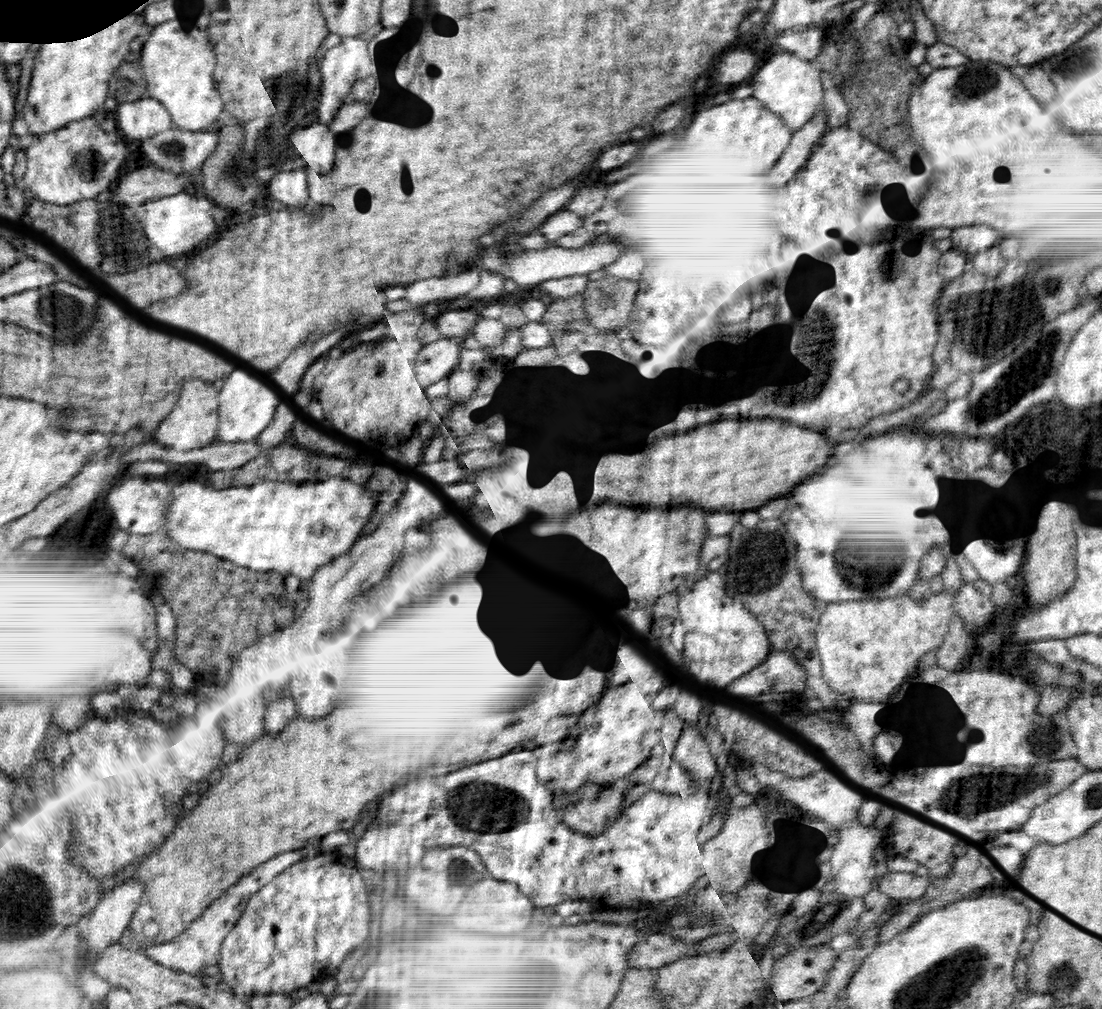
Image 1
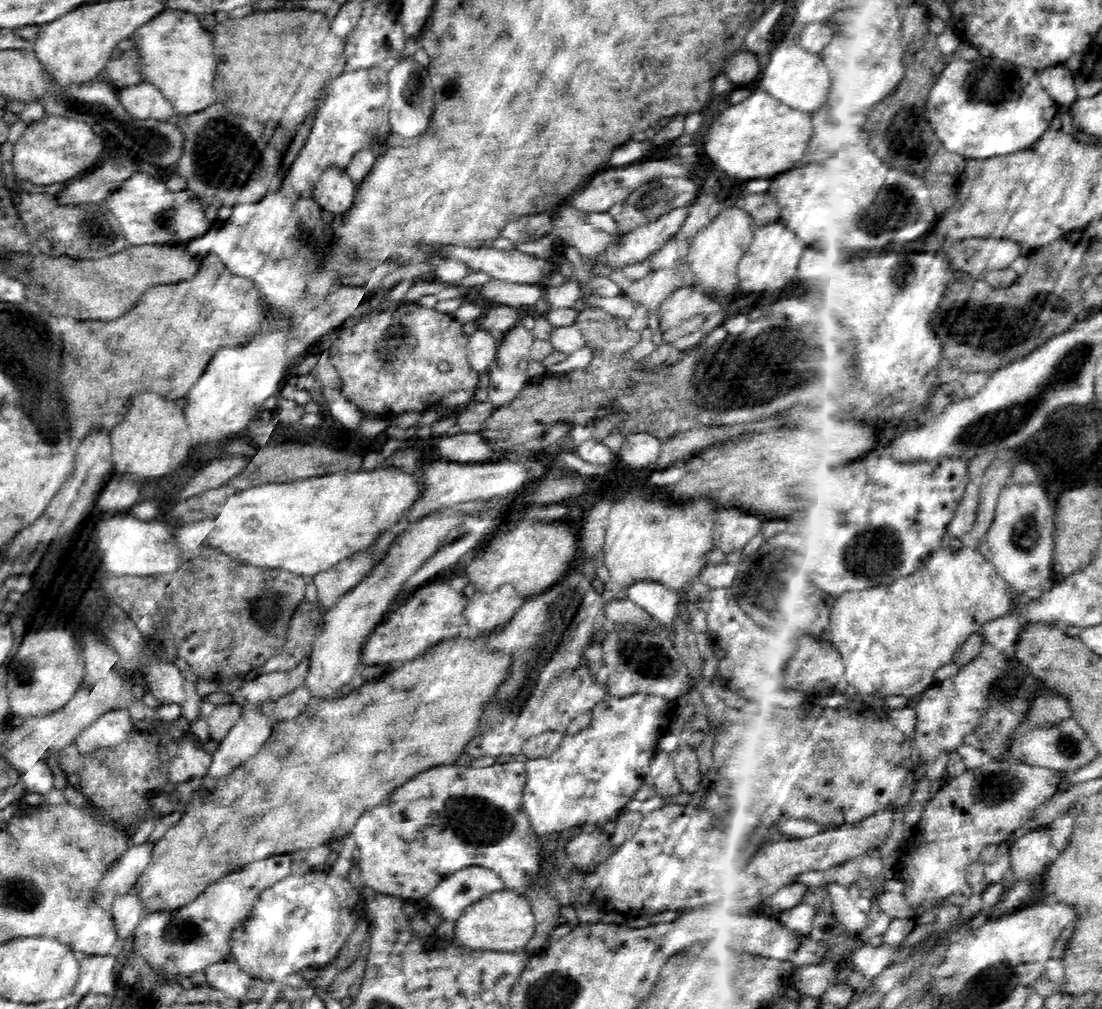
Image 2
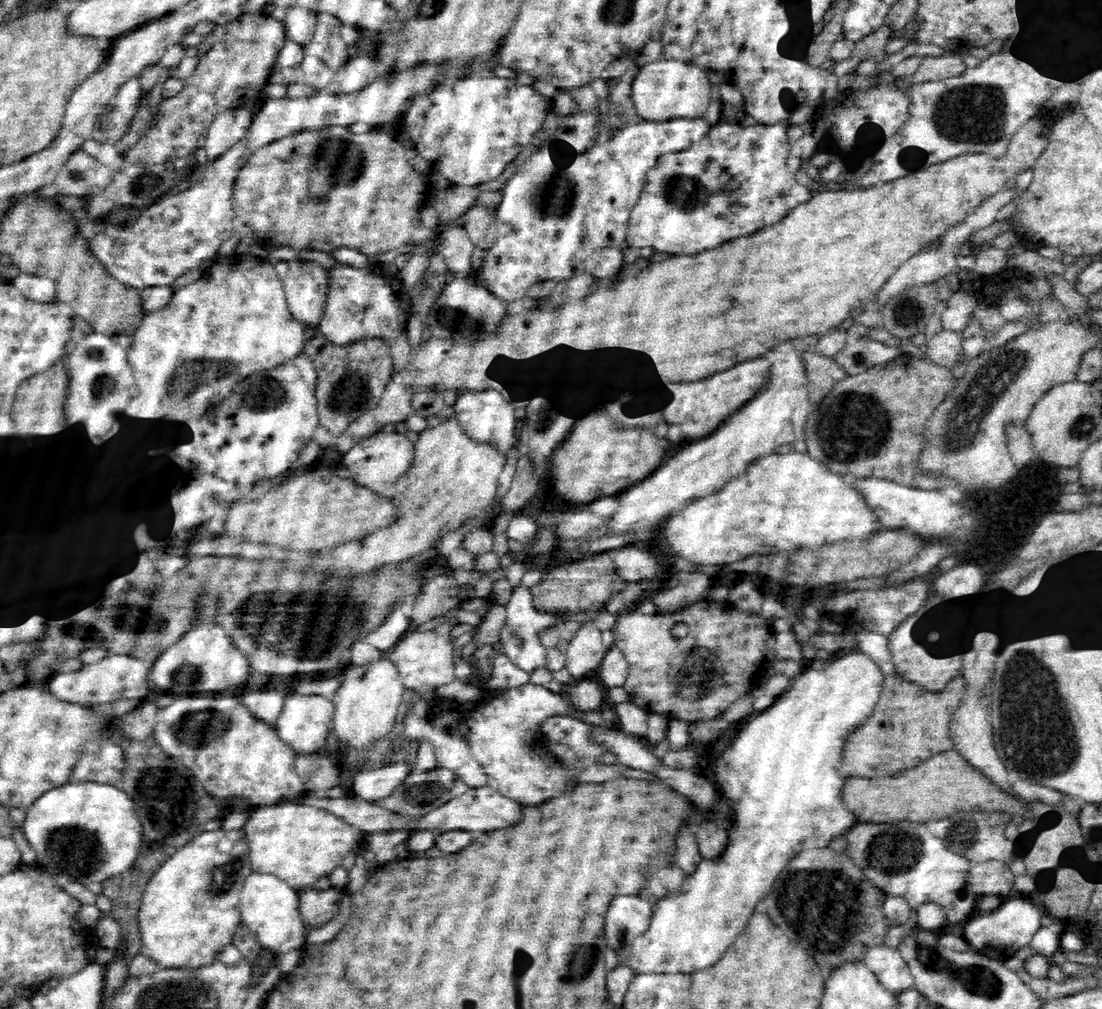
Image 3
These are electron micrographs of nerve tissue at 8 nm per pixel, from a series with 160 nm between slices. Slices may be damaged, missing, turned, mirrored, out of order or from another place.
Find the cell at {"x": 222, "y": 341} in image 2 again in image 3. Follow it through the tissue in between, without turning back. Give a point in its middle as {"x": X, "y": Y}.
{"x": 909, "y": 724}

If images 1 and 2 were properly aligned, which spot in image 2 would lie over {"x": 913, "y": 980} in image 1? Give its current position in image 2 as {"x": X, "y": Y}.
{"x": 934, "y": 998}

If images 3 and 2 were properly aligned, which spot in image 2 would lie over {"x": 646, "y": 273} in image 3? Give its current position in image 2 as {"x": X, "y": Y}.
{"x": 491, "y": 740}

